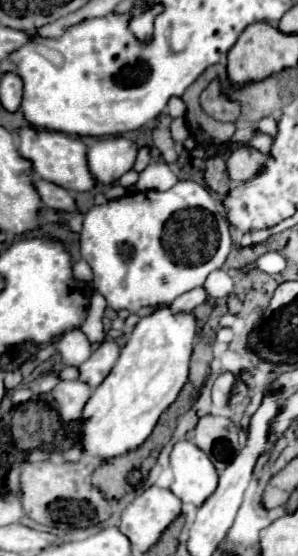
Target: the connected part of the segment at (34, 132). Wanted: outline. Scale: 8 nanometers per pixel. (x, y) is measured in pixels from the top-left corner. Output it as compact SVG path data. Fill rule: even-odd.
M22 128L18 132L20 136L20 154L28 160L32 160L34 174L46 182L58 184L66 190L72 192L86 192L96 186L92 182L92 174L88 174L88 160L86 160L86 144L76 138L68 136L64 132L50 132L50 130L40 130L40 128Z

